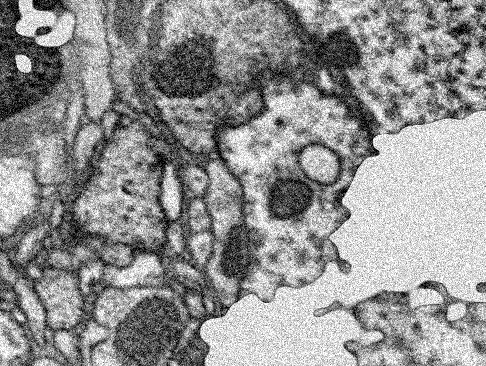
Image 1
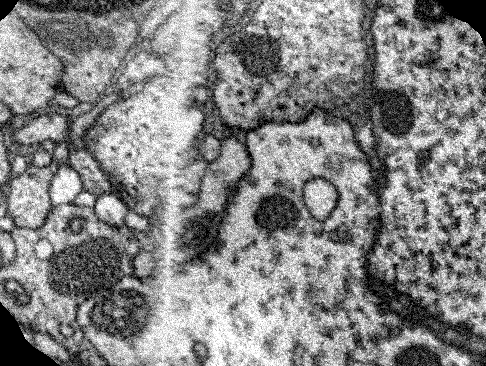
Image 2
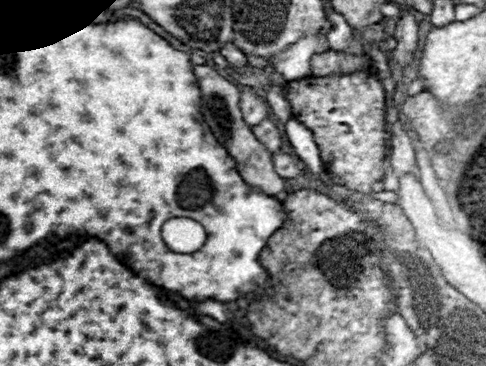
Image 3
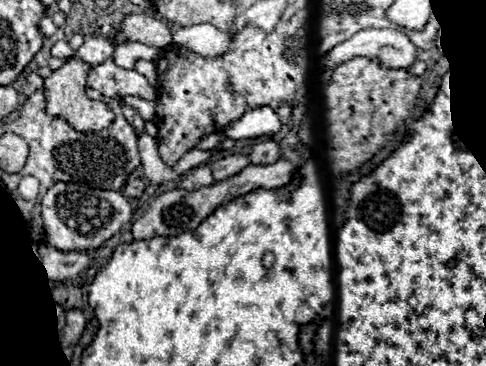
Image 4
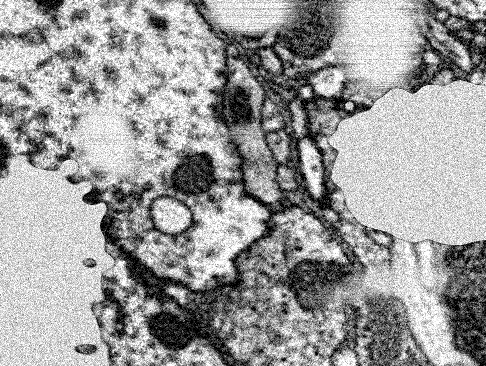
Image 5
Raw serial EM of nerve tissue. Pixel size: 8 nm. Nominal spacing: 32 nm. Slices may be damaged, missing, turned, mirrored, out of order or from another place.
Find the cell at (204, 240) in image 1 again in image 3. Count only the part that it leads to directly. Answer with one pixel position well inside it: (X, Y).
(254, 111)

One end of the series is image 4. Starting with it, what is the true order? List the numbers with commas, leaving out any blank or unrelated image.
4, 2, 5, 3, 1

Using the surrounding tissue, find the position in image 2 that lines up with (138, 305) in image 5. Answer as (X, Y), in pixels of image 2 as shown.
(404, 151)

